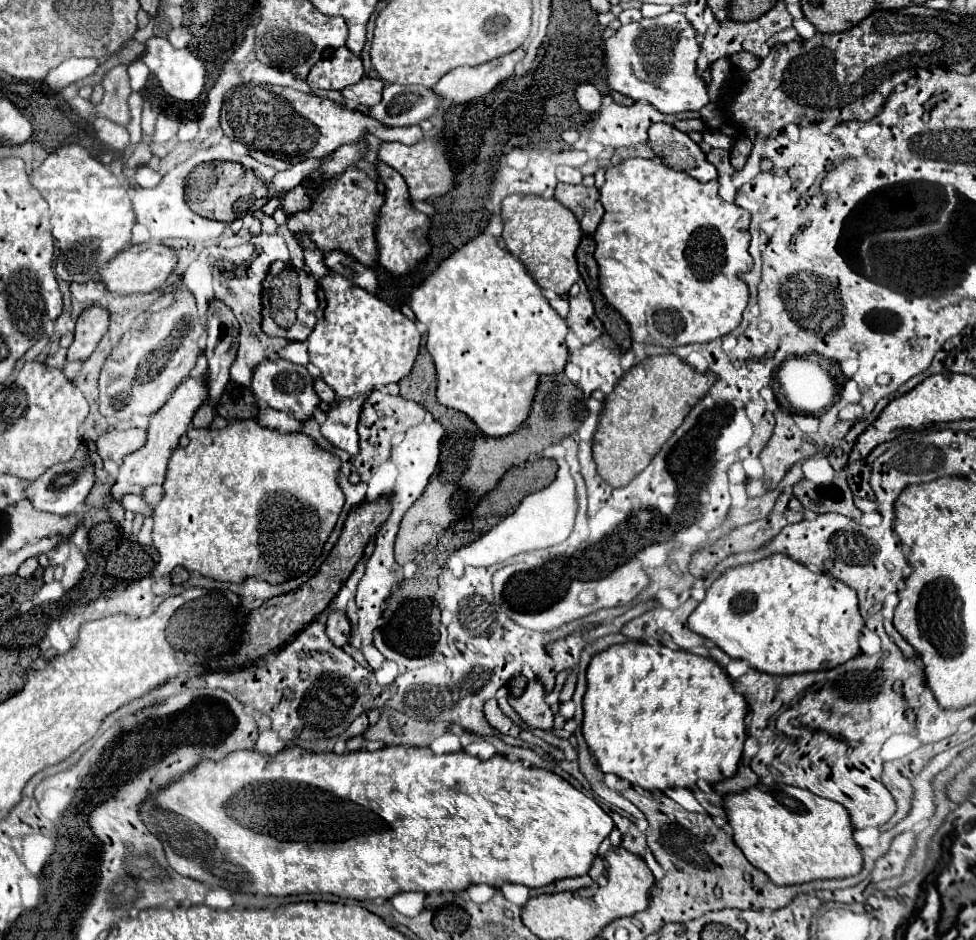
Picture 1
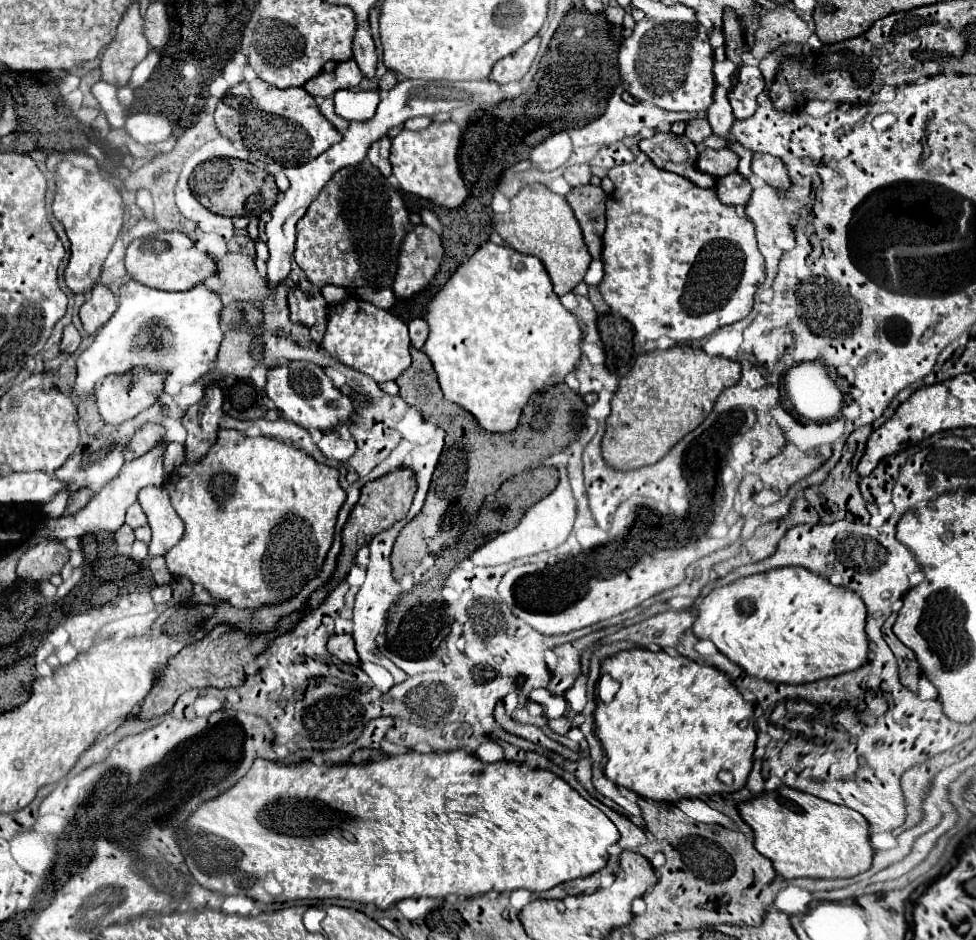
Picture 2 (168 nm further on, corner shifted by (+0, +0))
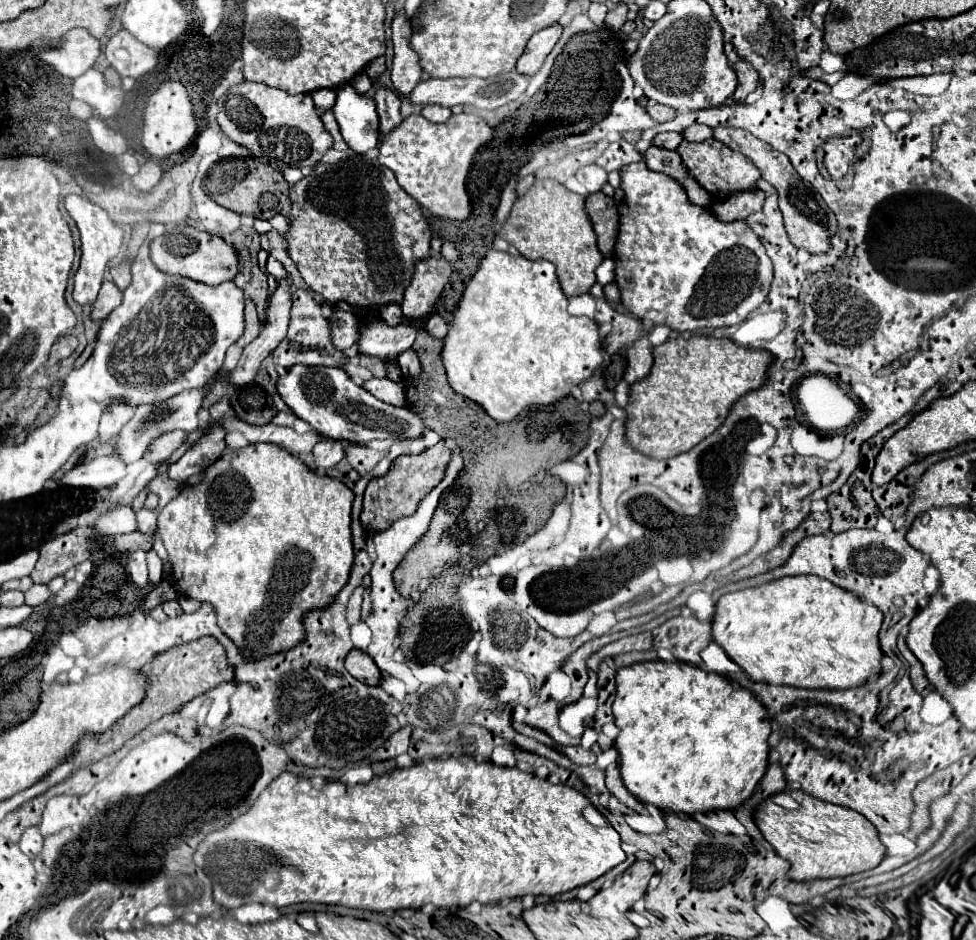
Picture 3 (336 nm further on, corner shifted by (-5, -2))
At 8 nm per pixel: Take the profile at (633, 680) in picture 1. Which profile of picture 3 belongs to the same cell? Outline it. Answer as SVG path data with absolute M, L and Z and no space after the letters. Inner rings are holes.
M645 661L645 663L635 663L629 667L621 667L617 671L617 697L613 703L613 715L615 715L615 725L619 727L619 735L615 739L615 749L619 753L619 771L621 771L621 779L625 783L625 787L641 801L641 803L649 803L655 805L657 809L673 809L679 813L707 813L707 811L717 811L717 809L735 809L739 807L755 789L755 785L761 781L765 769L767 769L767 737L771 733L771 725L769 725L769 717L767 717L767 709L755 699L755 695L751 695L747 689L733 685L731 681L727 681L723 675L719 673L711 673L711 671L703 671L699 667L691 667L687 663L681 661Z

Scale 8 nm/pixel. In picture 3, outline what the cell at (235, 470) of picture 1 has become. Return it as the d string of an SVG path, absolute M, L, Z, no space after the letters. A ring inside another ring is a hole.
M259 443L259 445L247 445L243 449L227 453L205 469L205 475L203 475L201 483L197 483L193 487L183 487L179 491L179 495L175 499L171 499L163 507L161 515L157 517L159 535L163 539L163 545L165 545L167 553L169 553L169 561L173 565L171 575L173 575L173 581L177 583L175 589L179 593L187 595L187 597L197 599L197 601L211 603L217 611L217 625L221 627L223 633L227 633L235 641L235 645L239 647L239 651L245 657L259 659L259 657L265 657L269 653L279 653L279 651L291 649L303 639L303 625L299 623L303 613L329 605L333 601L335 593L339 593L339 589L347 583L351 561L353 561L351 503L353 503L353 491L345 483L341 483L335 477L319 475L319 473L307 469L307 465L297 455L293 455L285 449L279 449L279 445Z

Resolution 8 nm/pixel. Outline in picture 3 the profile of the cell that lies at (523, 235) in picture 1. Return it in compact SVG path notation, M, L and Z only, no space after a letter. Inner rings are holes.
M553 179L535 181L535 185L515 201L499 235L527 259L547 259L557 267L557 277L565 297L583 295L595 283L595 267L603 261L597 249L597 237L585 213L585 197L567 191Z

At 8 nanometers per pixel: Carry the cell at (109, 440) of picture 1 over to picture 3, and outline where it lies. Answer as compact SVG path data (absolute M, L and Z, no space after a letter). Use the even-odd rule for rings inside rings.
M167 431L161 437L157 437L151 443L151 461L159 463L163 459L169 459L171 453L185 441L187 433L185 431Z

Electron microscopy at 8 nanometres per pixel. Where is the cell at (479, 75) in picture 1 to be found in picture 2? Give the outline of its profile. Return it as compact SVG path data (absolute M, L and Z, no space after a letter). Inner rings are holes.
M536 35L528 43L524 43L524 47L518 49L514 55L508 55L508 57L500 59L494 65L494 69L490 73L490 79L496 81L496 83L520 81L528 73L534 57L538 53L538 47L540 47L540 37Z

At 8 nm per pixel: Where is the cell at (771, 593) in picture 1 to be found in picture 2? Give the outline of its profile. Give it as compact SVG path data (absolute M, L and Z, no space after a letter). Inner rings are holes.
M780 567L714 589L702 599L692 631L698 639L710 639L732 663L740 665L746 675L772 683L800 685L862 667L868 661L868 635L864 625L866 605L854 591L834 587L824 577L802 567Z

